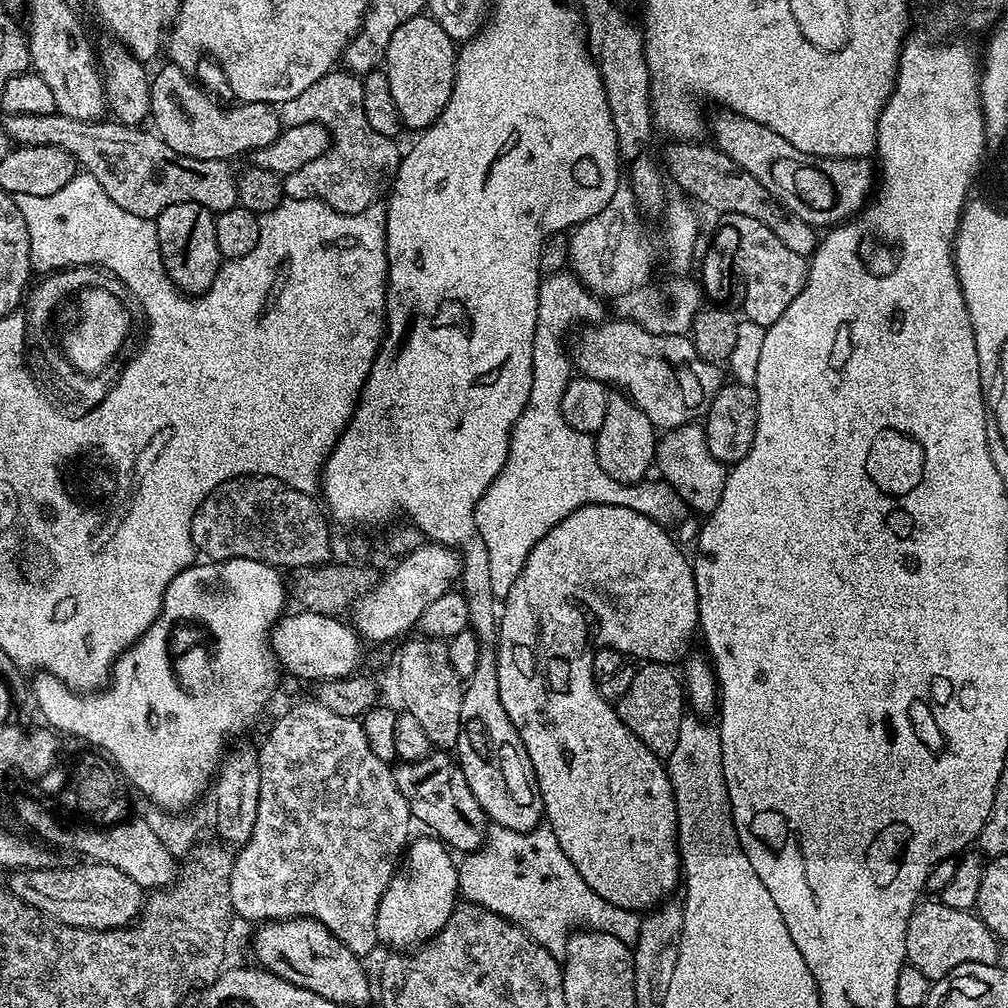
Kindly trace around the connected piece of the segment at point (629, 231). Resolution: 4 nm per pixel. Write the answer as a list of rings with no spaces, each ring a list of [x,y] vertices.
[[[621,190],[614,194],[614,198],[610,198],[610,202],[606,202],[601,212],[571,229],[568,241],[568,262],[571,271],[576,271],[573,272],[575,279],[583,282],[588,287],[588,291],[597,298],[605,298],[604,296],[615,298],[624,292],[645,287],[649,283],[648,274],[652,270],[652,248],[644,241],[644,232],[640,229],[632,208],[634,209],[634,197],[631,191]]]

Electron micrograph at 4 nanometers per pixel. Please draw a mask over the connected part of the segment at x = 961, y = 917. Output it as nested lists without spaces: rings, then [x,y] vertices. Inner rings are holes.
[[[925,899],[917,903],[906,926],[906,960],[914,966],[914,970],[922,970],[922,974],[926,974],[928,980],[935,982],[963,964],[1001,963],[1001,941],[997,940],[993,932],[981,922],[975,911],[954,910],[940,903],[939,899],[928,899],[932,900]]]

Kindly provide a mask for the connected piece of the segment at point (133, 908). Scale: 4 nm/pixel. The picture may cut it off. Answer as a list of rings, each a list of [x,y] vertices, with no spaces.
[[[80,862],[77,868],[25,868],[11,873],[7,887],[30,906],[42,910],[58,922],[75,928],[93,928],[104,932],[107,928],[129,927],[141,915],[146,899],[145,889],[133,878],[114,866],[95,862]]]

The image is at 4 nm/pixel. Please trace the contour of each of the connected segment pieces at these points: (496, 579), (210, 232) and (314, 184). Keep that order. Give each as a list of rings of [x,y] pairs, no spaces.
[[[571,359],[565,364],[544,364],[544,360],[532,360],[530,398],[517,424],[512,427],[508,461],[502,466],[498,478],[494,478],[486,494],[482,494],[482,498],[476,504],[476,528],[488,547],[490,586],[495,596],[503,598],[510,594],[510,586],[514,586],[518,574],[522,574],[522,566],[526,566],[530,550],[534,550],[536,543],[546,538],[546,534],[554,530],[554,526],[558,526],[562,518],[566,518],[582,506],[587,504],[626,506],[630,510],[638,510],[638,514],[646,514],[654,522],[663,524],[669,530],[675,529],[675,524],[682,523],[690,516],[690,509],[684,499],[670,485],[664,483],[663,479],[656,478],[656,481],[652,481],[652,478],[645,478],[636,484],[619,484],[617,480],[609,480],[608,475],[601,472],[595,439],[589,433],[574,430],[574,426],[566,422],[560,409],[562,394],[573,376],[574,365]]]
[[[174,202],[174,206],[166,206],[156,216],[154,223],[166,274],[181,292],[193,298],[201,296],[214,282],[222,263],[214,234],[216,216],[206,206],[198,206],[198,202]]]
[[[347,70],[328,72],[318,78],[314,86],[290,98],[290,102],[279,105],[278,111],[284,128],[321,124],[328,131],[330,141],[328,149],[314,158],[314,162],[306,162],[302,170],[294,170],[283,177],[287,199],[323,200],[336,212],[361,212],[377,203],[391,189],[402,152],[396,149],[397,141],[393,137],[378,134],[378,130],[366,122],[366,110],[362,110],[362,79],[359,75]]]

